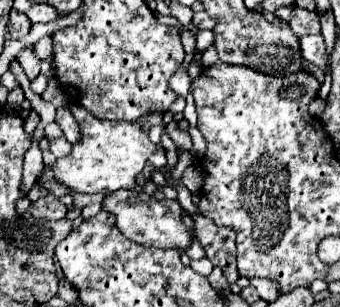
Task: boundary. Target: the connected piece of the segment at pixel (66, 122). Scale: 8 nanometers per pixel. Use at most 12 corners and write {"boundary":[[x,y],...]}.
{"boundary":[[56,108],[54,122],[72,144],[80,138],[78,122],[68,108]]}

